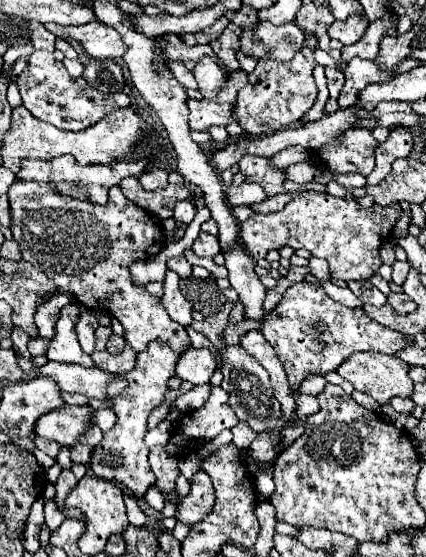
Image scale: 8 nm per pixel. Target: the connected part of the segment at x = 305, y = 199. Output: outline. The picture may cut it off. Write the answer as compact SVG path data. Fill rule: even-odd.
M307 192L301 198L289 202L283 210L273 214L253 214L241 224L241 242L253 260L265 258L269 250L281 246L305 248L317 258L329 262L329 270L335 280L371 280L383 260L379 256L379 246L389 238L393 226L401 218L401 206L397 202L389 206L361 208L355 204L353 196L337 198L327 192Z

